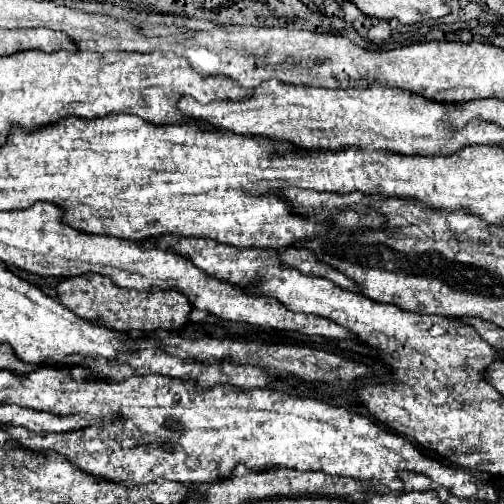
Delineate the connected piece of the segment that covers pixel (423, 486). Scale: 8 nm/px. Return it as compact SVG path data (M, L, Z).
M401 472L399 476L403 478L403 484L405 484L407 490L427 490L427 488L433 488L433 482L429 482L429 478L425 478L421 474Z

